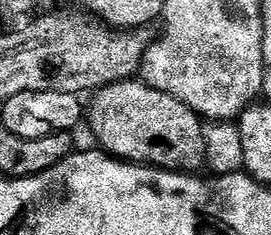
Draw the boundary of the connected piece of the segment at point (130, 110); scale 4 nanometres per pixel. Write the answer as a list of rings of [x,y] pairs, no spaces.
[[[134,78],[115,82],[92,93],[87,104],[87,128],[93,131],[100,151],[131,164],[163,168],[167,172],[197,174],[205,168],[205,124],[200,116],[183,106],[179,98],[163,94]]]

